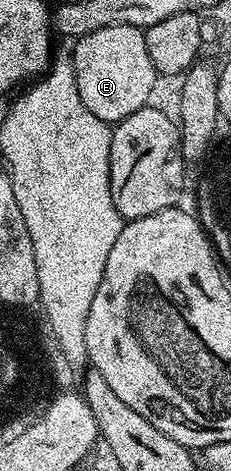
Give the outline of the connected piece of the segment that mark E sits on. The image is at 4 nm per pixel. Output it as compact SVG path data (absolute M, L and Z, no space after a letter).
M113 24L82 36L72 48L74 56L71 55L70 60L76 70L77 90L84 106L96 118L115 124L151 101L149 98L158 82L158 75L148 55L143 29Z

